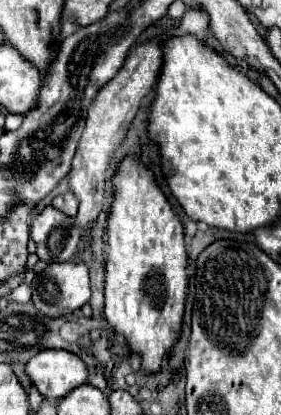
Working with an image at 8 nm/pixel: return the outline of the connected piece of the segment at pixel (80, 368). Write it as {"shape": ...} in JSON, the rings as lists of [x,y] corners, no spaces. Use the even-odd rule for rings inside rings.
{"shape":[[[62,349],[40,351],[28,361],[26,373],[46,399],[62,399],[88,379],[86,363],[78,355]]]}

